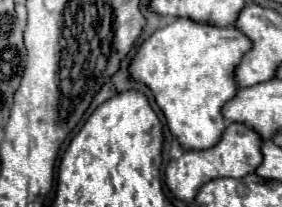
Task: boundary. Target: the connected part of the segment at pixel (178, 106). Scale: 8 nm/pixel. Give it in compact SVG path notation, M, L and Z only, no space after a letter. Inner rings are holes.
M176 19L140 45L130 63L130 73L136 81L150 87L172 135L184 149L210 149L226 129L222 107L238 91L234 69L250 47L252 41L236 27L214 27L192 19Z

